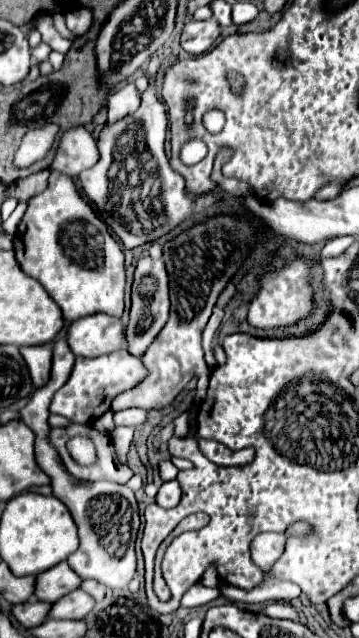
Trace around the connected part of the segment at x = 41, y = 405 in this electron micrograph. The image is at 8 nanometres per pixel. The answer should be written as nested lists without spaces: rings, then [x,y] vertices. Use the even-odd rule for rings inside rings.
[[[60,336],[54,342],[54,354],[52,354],[52,374],[50,380],[34,388],[30,402],[20,410],[20,420],[30,426],[30,430],[36,434],[36,464],[44,470],[44,474],[50,478],[52,494],[62,500],[76,526],[78,526],[78,536],[80,536],[80,548],[68,558],[68,566],[82,578],[82,580],[96,580],[104,584],[106,588],[126,588],[128,582],[134,578],[136,572],[136,554],[134,554],[134,542],[140,526],[140,516],[138,516],[138,504],[134,498],[134,492],[128,486],[114,484],[114,482],[80,482],[64,470],[64,464],[60,462],[60,456],[56,454],[54,446],[50,444],[50,424],[48,424],[48,406],[58,388],[62,388],[72,372],[74,366],[74,354],[70,352],[66,338]]]

